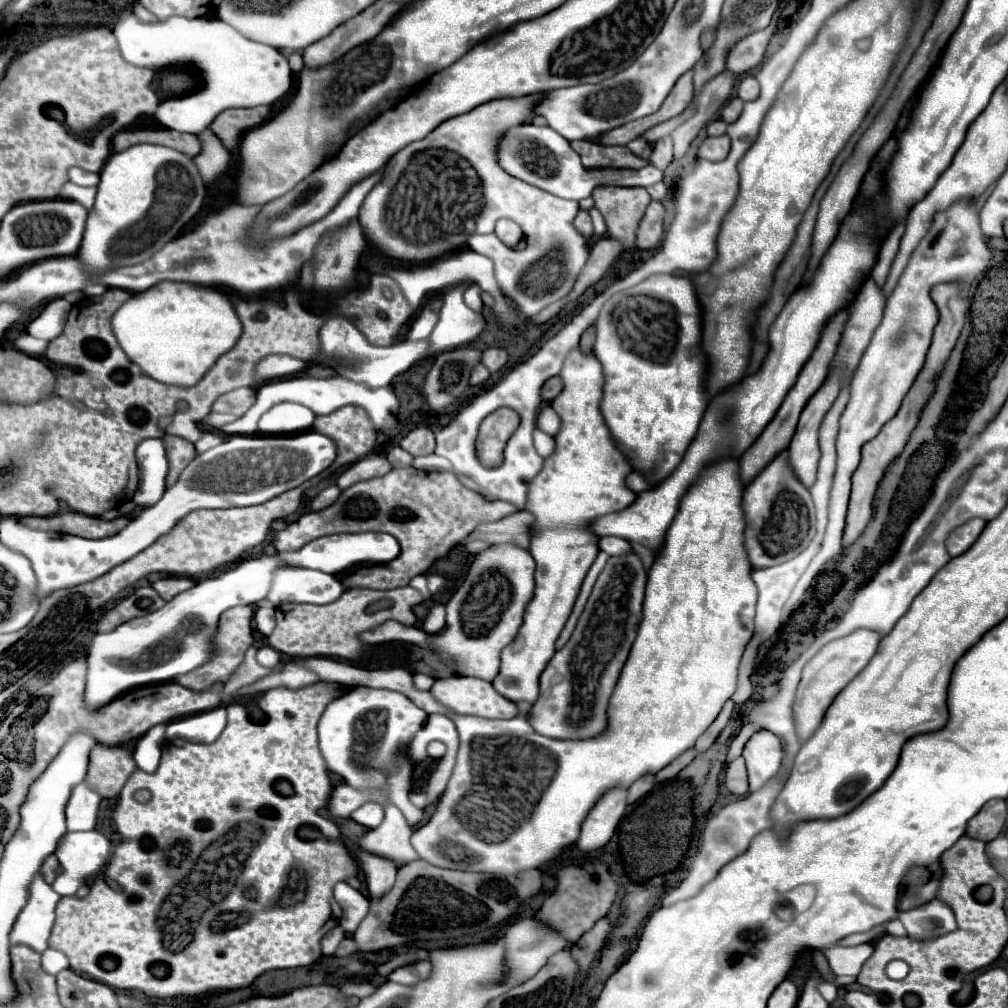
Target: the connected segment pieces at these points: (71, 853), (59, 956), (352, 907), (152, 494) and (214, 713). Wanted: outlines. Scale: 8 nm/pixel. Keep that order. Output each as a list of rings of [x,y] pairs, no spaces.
[[[67,832],[55,850],[63,874],[53,882],[55,892],[61,896],[75,894],[83,882],[89,882],[91,876],[101,874],[109,860],[111,842],[99,832]]]
[[[47,948],[41,954],[41,966],[49,974],[59,974],[61,970],[67,970],[69,968],[69,962],[67,962],[67,956],[63,952],[57,952],[53,948]]]
[[[339,882],[335,886],[335,900],[341,904],[343,908],[343,916],[365,916],[365,912],[369,910],[369,900],[355,888],[351,888],[347,882]]]
[[[143,440],[137,450],[139,464],[139,488],[135,492],[135,502],[141,506],[151,506],[165,492],[167,476],[167,456],[161,440]]]
[[[217,706],[209,712],[193,714],[189,718],[179,718],[167,724],[167,738],[183,738],[189,742],[201,742],[209,744],[213,742],[227,724],[227,712],[223,706]]]

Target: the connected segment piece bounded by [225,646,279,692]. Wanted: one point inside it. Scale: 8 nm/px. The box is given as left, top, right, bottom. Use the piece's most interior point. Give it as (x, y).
(251, 671)

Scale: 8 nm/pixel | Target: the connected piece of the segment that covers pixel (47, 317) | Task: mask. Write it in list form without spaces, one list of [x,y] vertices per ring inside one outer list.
[[[57,298],[51,300],[43,312],[27,326],[27,332],[35,338],[43,338],[43,340],[53,340],[61,334],[67,314],[71,310],[71,304],[65,298]]]

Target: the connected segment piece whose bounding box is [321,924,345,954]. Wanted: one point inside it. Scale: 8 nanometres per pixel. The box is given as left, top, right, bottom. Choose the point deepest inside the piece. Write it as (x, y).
(333, 937)

